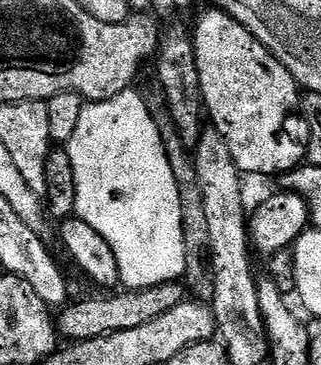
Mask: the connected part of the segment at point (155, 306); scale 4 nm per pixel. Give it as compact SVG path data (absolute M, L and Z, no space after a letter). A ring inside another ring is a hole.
M181 281L165 282L156 284L152 288L126 290L121 293L114 294L111 298L86 298L83 302L71 301L57 315L56 325L59 335L67 343L73 344L84 340L96 340L96 336L108 336L112 332L124 332L124 328L140 328L140 324L148 324L148 320L156 320L156 316L164 316L164 312L172 312L176 304L185 302L188 298L187 287Z

